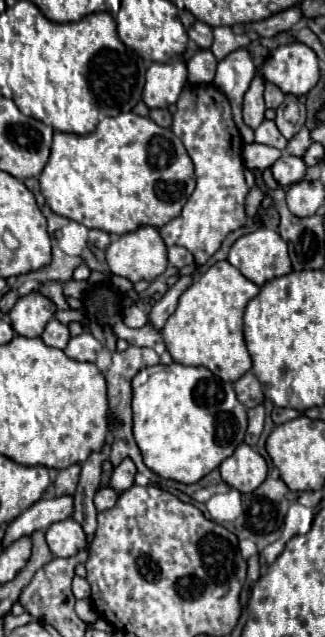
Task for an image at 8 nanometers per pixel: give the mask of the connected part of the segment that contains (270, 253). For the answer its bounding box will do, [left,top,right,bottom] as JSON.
[227,226,291,286]

